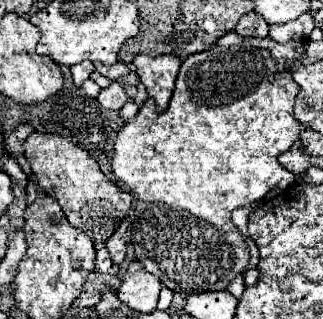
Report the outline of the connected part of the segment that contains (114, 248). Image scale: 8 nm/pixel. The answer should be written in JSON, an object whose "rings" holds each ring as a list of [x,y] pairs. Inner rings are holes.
{"rings":[[[122,221],[119,228],[115,230],[115,234],[105,242],[105,248],[107,248],[107,252],[109,252],[109,256],[111,256],[111,260],[113,260],[115,264],[121,264],[123,258],[125,258],[125,252],[127,252],[125,233],[127,228],[127,222]]]}

